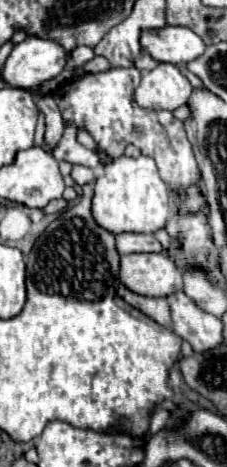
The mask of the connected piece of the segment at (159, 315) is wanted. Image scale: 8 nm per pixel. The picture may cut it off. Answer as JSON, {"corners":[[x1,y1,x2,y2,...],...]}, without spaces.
{"corners":[[124,285,118,287,118,295,130,303,132,307,140,309,142,313,146,313,148,317,152,317,156,323,160,325,166,325,170,327,172,321,170,321,170,307,168,307,168,301,164,297,158,297,158,299,152,299,152,297,144,297,144,295,138,295,138,293,132,293,130,289,126,289]]}

